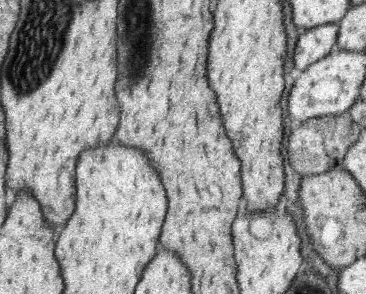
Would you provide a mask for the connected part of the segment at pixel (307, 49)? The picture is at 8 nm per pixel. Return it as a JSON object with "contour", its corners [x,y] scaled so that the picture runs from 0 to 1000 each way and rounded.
{"contour":[[[923,78],[885,82],[820,109],[803,170],[803,224],[822,241],[918,163]]]}

